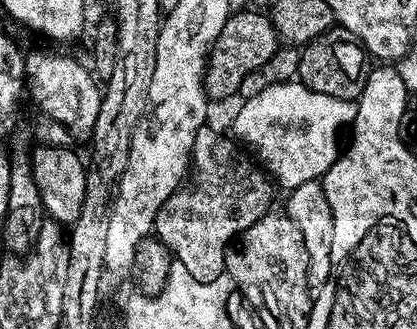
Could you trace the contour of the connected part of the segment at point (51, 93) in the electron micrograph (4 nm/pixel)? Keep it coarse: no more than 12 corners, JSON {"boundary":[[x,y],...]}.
{"boundary":[[57,52],[28,53],[27,96],[74,138],[92,137],[94,73]]}

